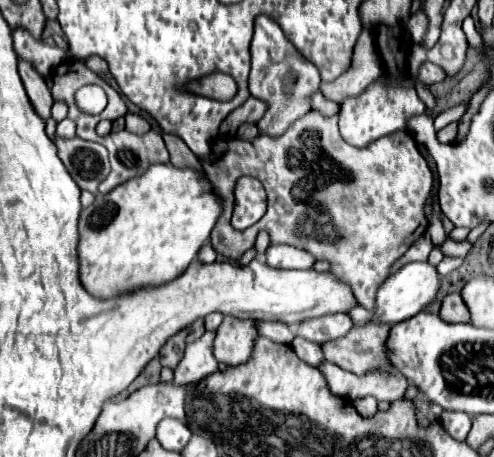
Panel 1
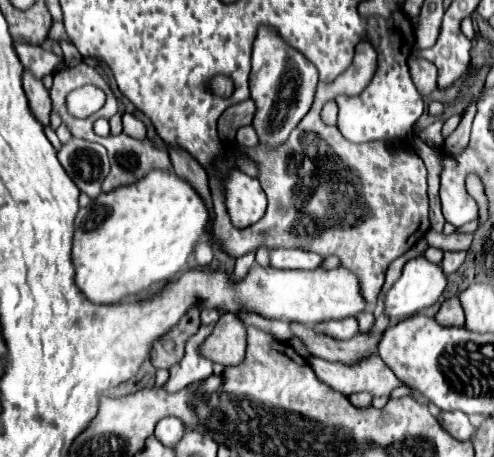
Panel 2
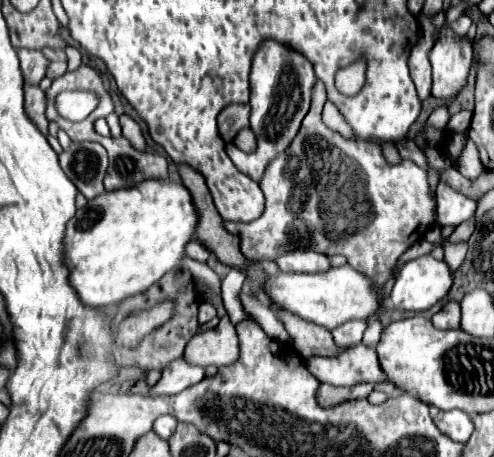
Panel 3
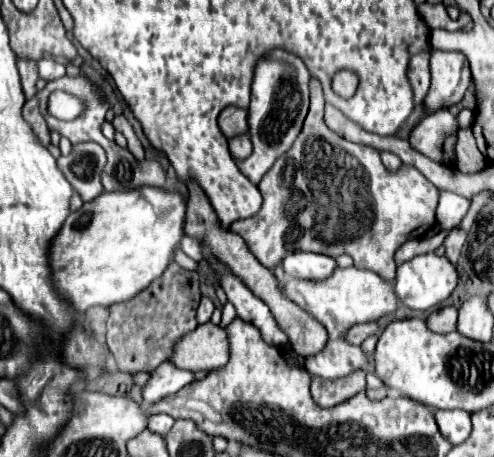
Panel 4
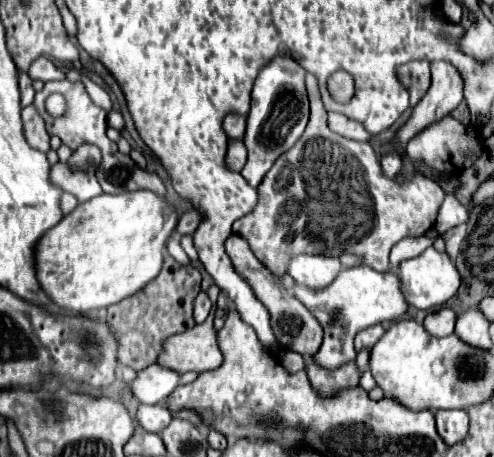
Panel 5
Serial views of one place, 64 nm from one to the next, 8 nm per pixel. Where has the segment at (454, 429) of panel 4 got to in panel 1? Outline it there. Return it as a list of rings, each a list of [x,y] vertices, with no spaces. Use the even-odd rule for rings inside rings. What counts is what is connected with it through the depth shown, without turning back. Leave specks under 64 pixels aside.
[[[442,412],[440,424],[456,440],[464,440],[470,432],[470,426],[472,426],[470,416],[464,412]]]

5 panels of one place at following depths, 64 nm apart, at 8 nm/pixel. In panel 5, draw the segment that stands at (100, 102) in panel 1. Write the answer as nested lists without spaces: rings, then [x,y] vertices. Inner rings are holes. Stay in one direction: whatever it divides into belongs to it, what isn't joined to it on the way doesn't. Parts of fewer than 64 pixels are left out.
[[[52,94],[52,96],[48,96],[48,100],[46,100],[46,110],[52,114],[52,116],[62,116],[64,112],[66,112],[66,108],[68,108],[68,104],[64,102],[66,98],[62,96],[62,94]]]

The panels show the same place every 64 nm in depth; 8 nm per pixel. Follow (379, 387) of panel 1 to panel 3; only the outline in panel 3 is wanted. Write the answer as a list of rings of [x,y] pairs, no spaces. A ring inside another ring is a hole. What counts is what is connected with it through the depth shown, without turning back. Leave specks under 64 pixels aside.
[[[350,346],[336,358],[308,358],[306,366],[320,382],[332,386],[376,386],[390,382],[386,372],[380,368],[376,350],[368,346]]]

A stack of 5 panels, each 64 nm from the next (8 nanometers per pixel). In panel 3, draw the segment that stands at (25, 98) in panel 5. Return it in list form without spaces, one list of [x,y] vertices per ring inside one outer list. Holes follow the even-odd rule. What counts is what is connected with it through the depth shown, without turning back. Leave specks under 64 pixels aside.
[[[20,48],[18,50],[18,58],[20,58],[20,68],[22,68],[22,74],[24,74],[26,82],[38,84],[46,76],[50,60],[40,50]]]

